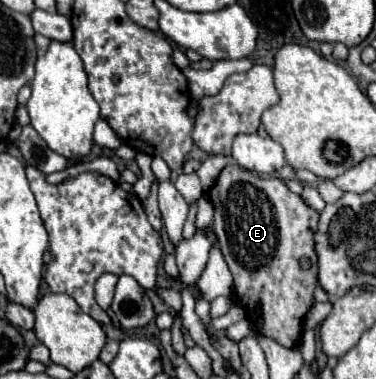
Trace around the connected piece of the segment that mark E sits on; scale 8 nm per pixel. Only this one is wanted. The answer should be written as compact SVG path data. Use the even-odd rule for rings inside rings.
M226 165L214 185L208 189L208 199L214 205L212 233L218 239L218 247L230 267L234 277L234 299L242 305L254 321L262 335L274 339L276 343L292 349L300 345L302 339L302 321L308 309L314 305L314 289L318 283L318 255L314 251L314 233L318 227L320 213L308 207L300 195L292 193L286 183L274 175L260 177L240 165ZM300 257L310 257L312 267L308 271L300 269Z

